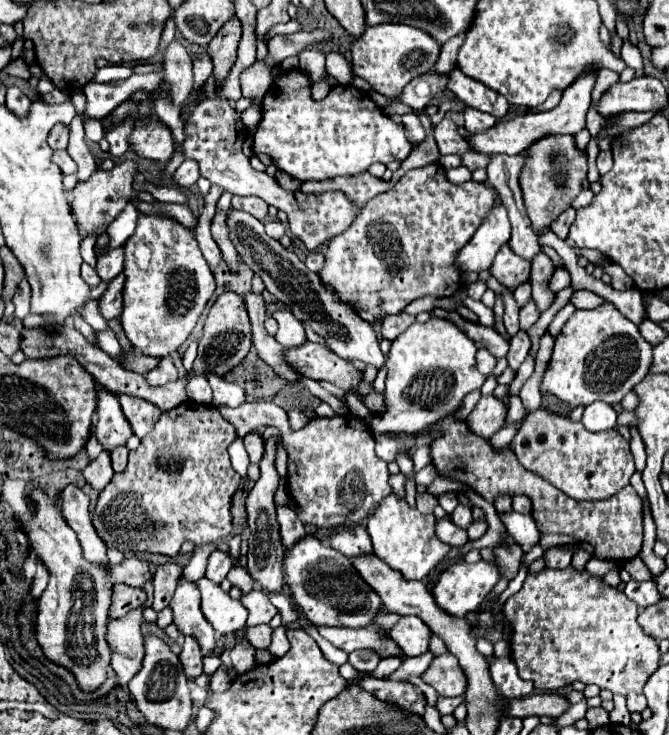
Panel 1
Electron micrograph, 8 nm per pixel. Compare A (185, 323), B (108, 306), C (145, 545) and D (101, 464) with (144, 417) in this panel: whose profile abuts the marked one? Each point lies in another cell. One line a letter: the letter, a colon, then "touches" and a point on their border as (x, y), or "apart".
A: apart
B: apart
C: touches (153, 427)
D: apart

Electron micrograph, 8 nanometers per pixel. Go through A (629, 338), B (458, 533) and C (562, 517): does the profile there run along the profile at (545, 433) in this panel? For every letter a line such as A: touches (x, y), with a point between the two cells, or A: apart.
A: touches (555, 414)
B: apart
C: touches (557, 487)

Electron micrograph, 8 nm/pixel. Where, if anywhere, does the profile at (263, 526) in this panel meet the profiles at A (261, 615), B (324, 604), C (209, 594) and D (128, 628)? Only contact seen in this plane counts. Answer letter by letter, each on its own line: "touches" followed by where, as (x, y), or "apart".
A: touches (261, 590)
B: touches (281, 567)
C: apart
D: apart

